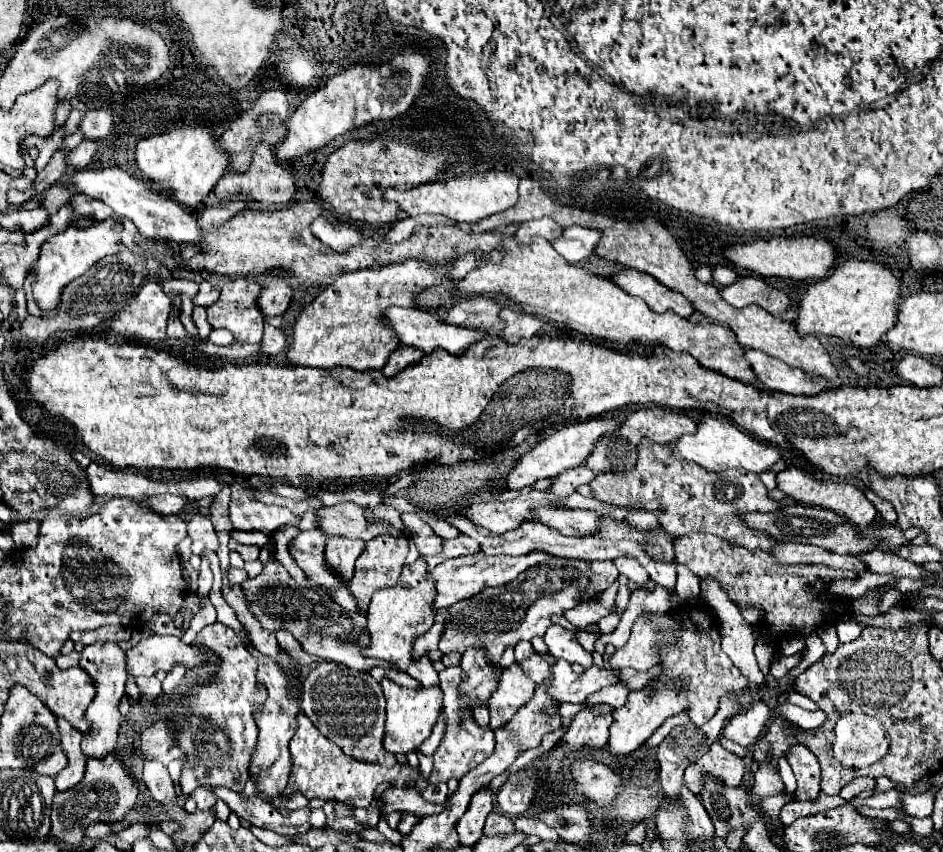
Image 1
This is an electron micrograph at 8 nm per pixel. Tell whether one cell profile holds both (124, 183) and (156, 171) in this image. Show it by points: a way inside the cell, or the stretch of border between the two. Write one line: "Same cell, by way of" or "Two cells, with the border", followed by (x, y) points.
Two cells, with the border (135, 173), (137, 177), (139, 177), (139, 179), (142, 180)

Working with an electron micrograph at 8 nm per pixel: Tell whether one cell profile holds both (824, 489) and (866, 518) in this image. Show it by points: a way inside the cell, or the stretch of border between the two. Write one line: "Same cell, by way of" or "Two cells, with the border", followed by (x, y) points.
Same cell, by way of (830, 502)

